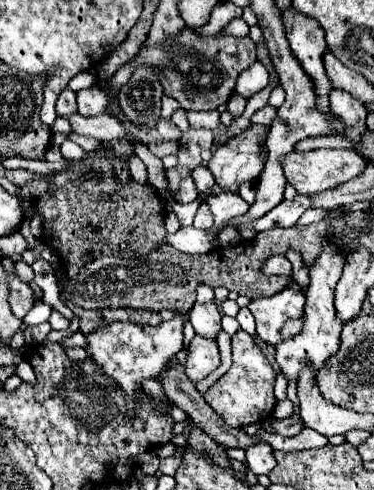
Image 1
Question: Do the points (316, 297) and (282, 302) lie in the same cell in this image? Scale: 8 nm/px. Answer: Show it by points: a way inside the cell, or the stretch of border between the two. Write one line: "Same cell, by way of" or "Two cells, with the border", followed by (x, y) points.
Two cells, with the border (303, 317), (306, 303), (306, 295), (304, 293)

